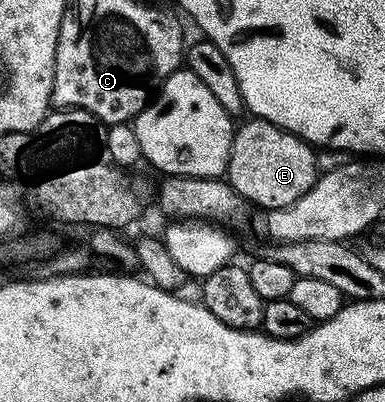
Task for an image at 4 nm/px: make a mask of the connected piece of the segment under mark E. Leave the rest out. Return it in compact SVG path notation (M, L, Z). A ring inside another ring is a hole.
M248 118L241 128L239 125L233 131L226 179L232 189L240 195L241 201L248 203L249 200L250 203L264 208L263 210L288 208L294 202L298 202L298 198L302 198L302 194L306 194L316 185L318 179L316 155L313 145L298 138L292 132L287 132L286 129L279 128L277 124L271 124L268 120Z

